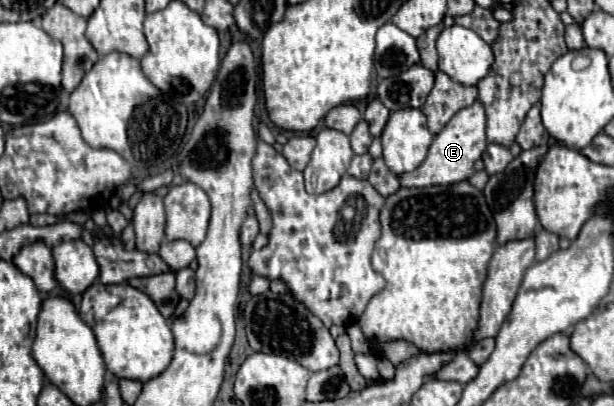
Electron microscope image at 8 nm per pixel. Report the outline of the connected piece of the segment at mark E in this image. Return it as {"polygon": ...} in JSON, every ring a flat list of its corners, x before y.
{"polygon":[[479,101,473,105,459,109,453,119,445,125,445,129,433,137,431,149,427,159,411,173,403,173,399,177,401,187,429,187,429,185,453,185,457,181,469,179,475,169,475,161,483,155,487,147,487,135,485,135,485,109]]}

